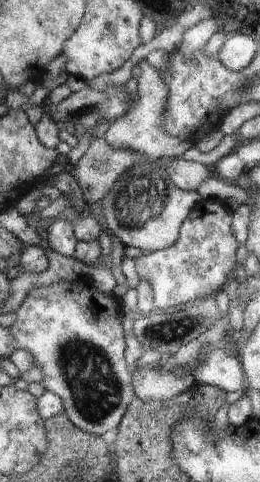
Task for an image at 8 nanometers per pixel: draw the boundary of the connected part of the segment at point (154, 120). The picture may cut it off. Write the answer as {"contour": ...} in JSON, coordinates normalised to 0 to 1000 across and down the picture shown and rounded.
{"contour":[[[550,120],[523,135],[542,145],[542,156],[523,166],[531,193],[523,216],[500,228],[485,228],[485,241],[427,255],[392,284],[438,307],[492,307],[492,311],[515,311],[531,320],[558,320],[592,330],[692,330],[692,324],[708,324],[708,315],[746,307],[754,293],[646,282],[646,274],[631,270],[631,237],[646,224],[654,187],[638,170],[623,166],[608,143],[592,141],[569,124]]]}

